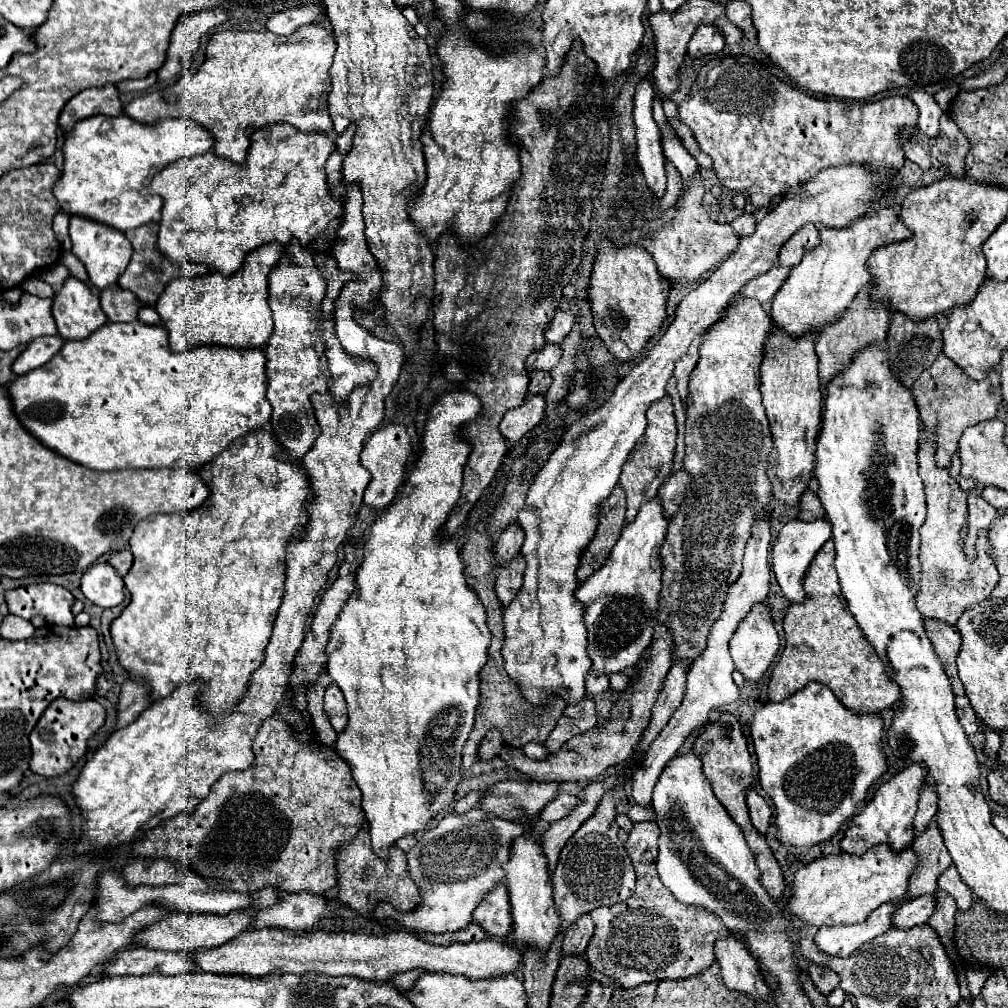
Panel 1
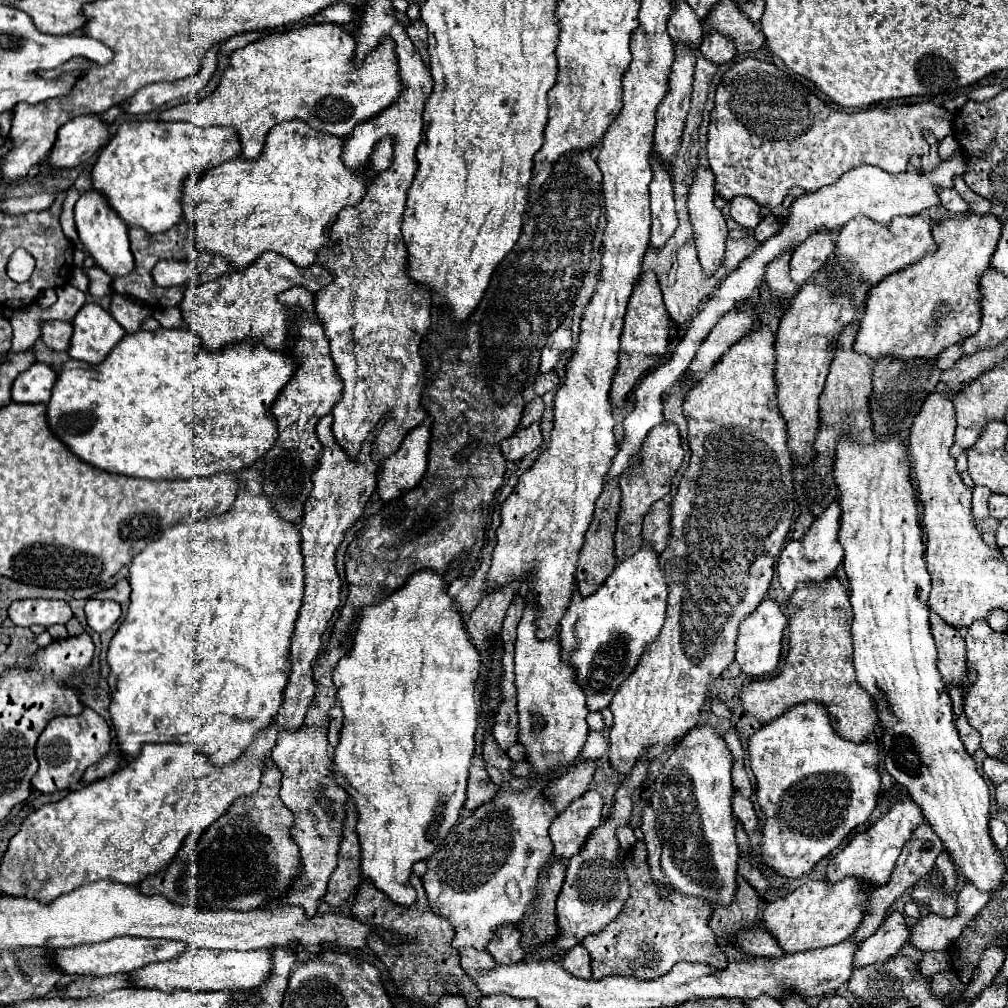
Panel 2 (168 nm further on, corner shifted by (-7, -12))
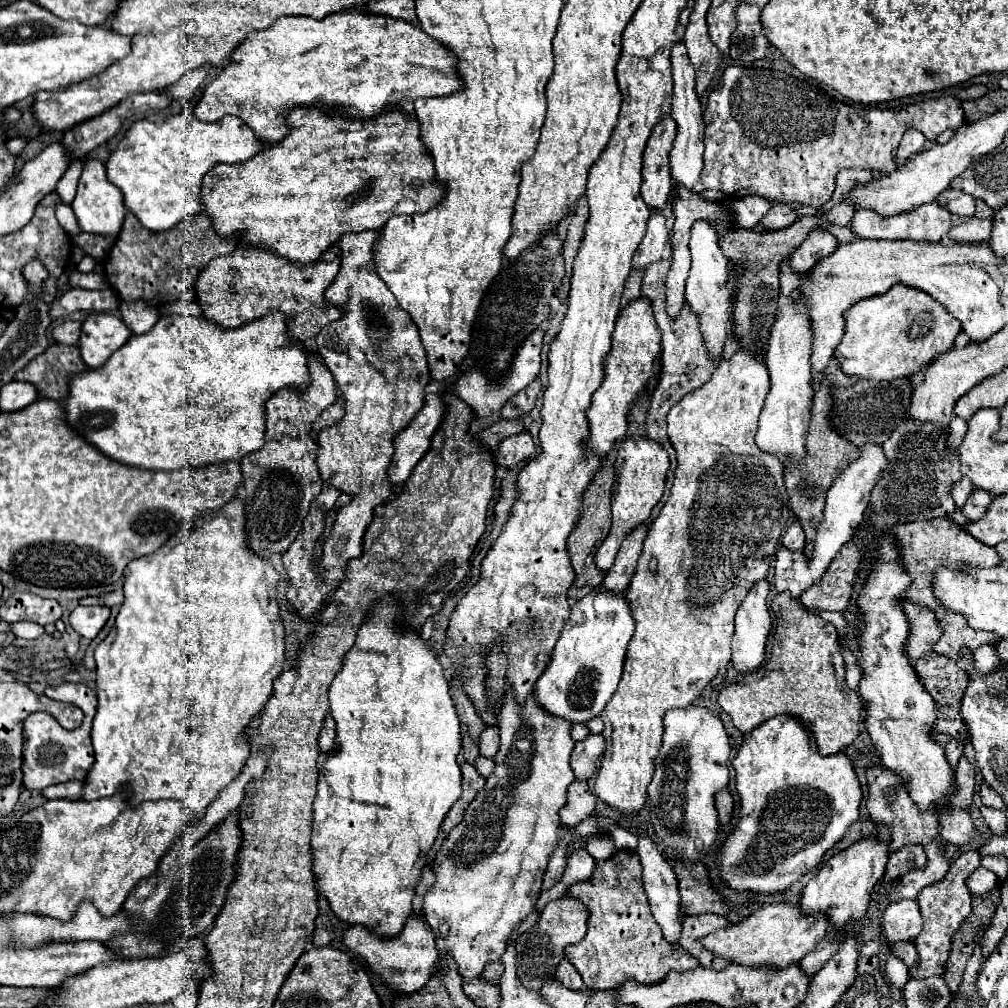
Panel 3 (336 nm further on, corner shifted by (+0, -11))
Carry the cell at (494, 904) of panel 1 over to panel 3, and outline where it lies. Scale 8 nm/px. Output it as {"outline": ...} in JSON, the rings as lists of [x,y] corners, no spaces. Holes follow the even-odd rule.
{"outline":[[[495,961],[491,965],[487,965],[487,969],[483,971],[483,979],[493,983],[493,985],[499,985],[499,979],[503,975],[503,963],[501,961]]]}

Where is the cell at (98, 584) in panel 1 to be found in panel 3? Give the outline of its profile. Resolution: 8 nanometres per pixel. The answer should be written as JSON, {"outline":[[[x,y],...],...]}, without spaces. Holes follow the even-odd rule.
{"outline":[[[77,607],[71,617],[69,623],[71,627],[85,639],[95,639],[97,633],[103,629],[103,625],[109,619],[109,607]]]}

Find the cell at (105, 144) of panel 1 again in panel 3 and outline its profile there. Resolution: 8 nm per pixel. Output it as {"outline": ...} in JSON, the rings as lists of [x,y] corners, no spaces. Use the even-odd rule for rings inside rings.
{"outline":[[[193,113],[151,115],[137,121],[107,161],[107,177],[125,195],[125,207],[151,231],[171,229],[175,223],[201,213],[201,179],[217,163],[247,161],[265,149],[239,117],[223,117],[213,123],[199,121]]]}

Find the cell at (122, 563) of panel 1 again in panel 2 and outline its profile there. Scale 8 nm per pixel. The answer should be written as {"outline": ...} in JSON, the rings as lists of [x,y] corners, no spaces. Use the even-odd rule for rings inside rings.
{"outline":[[[122,578],[120,582],[116,582],[112,588],[106,588],[102,592],[96,594],[96,598],[108,598],[108,600],[116,600],[116,602],[128,602],[130,600],[130,582],[126,578]]]}

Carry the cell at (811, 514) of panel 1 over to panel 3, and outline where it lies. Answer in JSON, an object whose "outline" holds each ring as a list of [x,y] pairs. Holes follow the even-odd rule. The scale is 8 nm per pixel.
{"outline":[[[795,521],[795,523],[787,529],[787,533],[783,535],[781,543],[783,543],[783,547],[787,547],[787,549],[791,549],[791,551],[803,551],[803,547],[805,547],[805,533],[803,533],[799,521]]]}

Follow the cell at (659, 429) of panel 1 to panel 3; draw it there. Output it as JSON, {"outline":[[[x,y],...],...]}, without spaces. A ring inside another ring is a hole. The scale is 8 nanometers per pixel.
{"outline":[[[629,437],[621,443],[613,469],[617,475],[617,485],[615,485],[615,491],[611,497],[613,525],[611,525],[611,531],[609,531],[605,543],[595,553],[595,565],[601,571],[609,571],[625,535],[629,535],[637,525],[645,523],[647,517],[651,515],[651,509],[661,499],[663,487],[665,487],[665,473],[669,469],[669,457],[667,457],[665,449],[655,441],[651,441],[647,437]]]}

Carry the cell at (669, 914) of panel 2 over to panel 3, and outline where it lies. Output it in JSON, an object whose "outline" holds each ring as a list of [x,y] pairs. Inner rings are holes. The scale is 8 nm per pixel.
{"outline":[[[617,851],[611,859],[597,861],[591,877],[587,881],[573,883],[565,895],[567,893],[585,901],[589,911],[585,939],[565,949],[565,957],[579,971],[587,989],[607,991],[615,989],[623,981],[655,985],[673,969],[687,971],[699,967],[699,961],[687,955],[687,951],[681,947],[673,949],[665,943],[661,927],[655,923],[643,891],[641,861],[635,851]]]}

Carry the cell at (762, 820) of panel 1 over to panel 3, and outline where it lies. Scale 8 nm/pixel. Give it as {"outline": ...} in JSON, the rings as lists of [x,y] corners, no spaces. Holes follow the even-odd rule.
{"outline":[[[723,789],[721,793],[717,793],[717,813],[719,813],[719,823],[727,825],[731,821],[731,813],[733,813],[733,797],[727,789]]]}

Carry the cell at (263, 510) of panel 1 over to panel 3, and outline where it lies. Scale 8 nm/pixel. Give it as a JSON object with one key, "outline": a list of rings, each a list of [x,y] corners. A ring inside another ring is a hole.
{"outline":[[[235,499],[227,503],[223,509],[207,515],[203,523],[196,523],[191,530],[185,529],[185,539],[182,534],[176,533],[155,553],[145,555],[141,559],[135,559],[129,565],[129,577],[125,581],[125,597],[127,601],[121,605],[121,611],[115,619],[115,639],[109,639],[111,633],[105,637],[105,641],[99,643],[95,649],[95,661],[97,661],[97,715],[93,719],[93,747],[95,747],[95,763],[87,771],[85,787],[81,791],[83,801],[93,801],[101,797],[111,797],[119,789],[129,787],[131,797],[129,805],[139,805],[143,801],[159,801],[159,799],[181,799],[191,815],[191,819],[199,819],[205,815],[207,805],[219,797],[219,793],[241,773],[247,757],[249,747],[243,743],[241,733],[251,723],[251,719],[265,707],[267,699],[273,695],[273,679],[283,671],[285,665],[285,631],[283,623],[279,619],[279,605],[271,597],[275,593],[279,575],[273,569],[273,565],[267,559],[259,559],[253,555],[245,545],[245,517],[243,517],[243,503],[241,499]]]}

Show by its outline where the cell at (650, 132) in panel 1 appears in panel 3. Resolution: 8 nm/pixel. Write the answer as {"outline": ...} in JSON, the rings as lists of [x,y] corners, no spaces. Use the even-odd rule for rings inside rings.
{"outline":[[[653,211],[647,223],[647,233],[639,243],[639,249],[633,257],[633,269],[645,269],[647,265],[659,261],[665,253],[665,245],[669,241],[669,229],[665,225],[665,217],[659,211]]]}

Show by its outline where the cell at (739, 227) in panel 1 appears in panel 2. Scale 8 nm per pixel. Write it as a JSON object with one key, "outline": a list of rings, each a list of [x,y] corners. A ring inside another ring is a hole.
{"outline":[[[766,216],[756,228],[754,228],[754,238],[758,240],[758,242],[764,242],[764,240],[768,240],[774,232],[778,232],[780,230],[780,226],[782,226],[782,222],[776,218],[776,216]]]}

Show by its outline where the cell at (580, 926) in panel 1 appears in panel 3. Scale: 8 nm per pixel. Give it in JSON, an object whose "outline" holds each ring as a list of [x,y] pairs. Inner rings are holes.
{"outline":[[[563,959],[561,965],[557,967],[555,979],[557,979],[563,987],[567,987],[567,989],[573,989],[573,991],[581,991],[581,989],[585,989],[581,975],[577,973],[577,969],[575,969],[571,963],[567,963],[567,959]]]}

